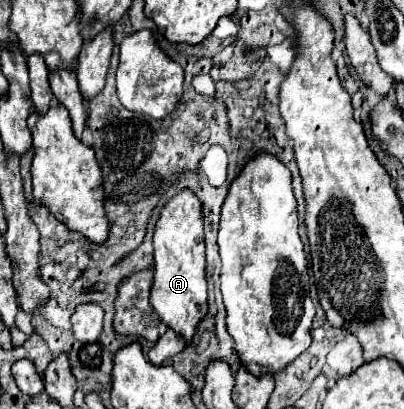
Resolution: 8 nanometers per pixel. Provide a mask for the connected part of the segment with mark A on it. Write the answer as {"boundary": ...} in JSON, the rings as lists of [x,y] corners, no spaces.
{"boundary":[[[190,190],[172,196],[160,210],[154,226],[154,278],[150,304],[172,330],[190,342],[198,322],[206,314],[206,278],[204,278],[204,230],[202,208]]]}

